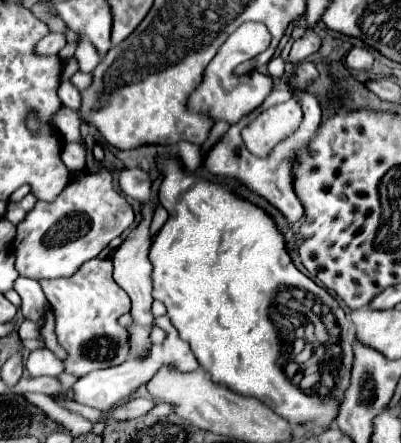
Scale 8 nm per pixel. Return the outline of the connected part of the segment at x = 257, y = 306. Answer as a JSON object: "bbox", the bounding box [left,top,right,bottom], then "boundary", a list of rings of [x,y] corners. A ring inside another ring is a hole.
{"bbox":[149,154,353,426],"boundary":[[[159,154],[157,170],[163,176],[157,198],[169,212],[169,220],[155,236],[149,252],[153,264],[153,298],[165,304],[171,324],[191,346],[201,368],[209,372],[213,382],[225,384],[241,396],[253,396],[269,404],[291,424],[311,422],[329,426],[335,420],[337,402],[341,402],[341,394],[349,386],[349,368],[343,366],[353,362],[349,342],[351,322],[339,302],[295,268],[287,254],[283,234],[263,208],[247,202],[223,182],[209,182],[189,174],[181,158],[173,154]],[[279,286],[297,286],[315,294],[337,318],[343,358],[327,404],[325,398],[307,396],[295,388],[279,366],[281,339],[269,318],[269,308]]]}

